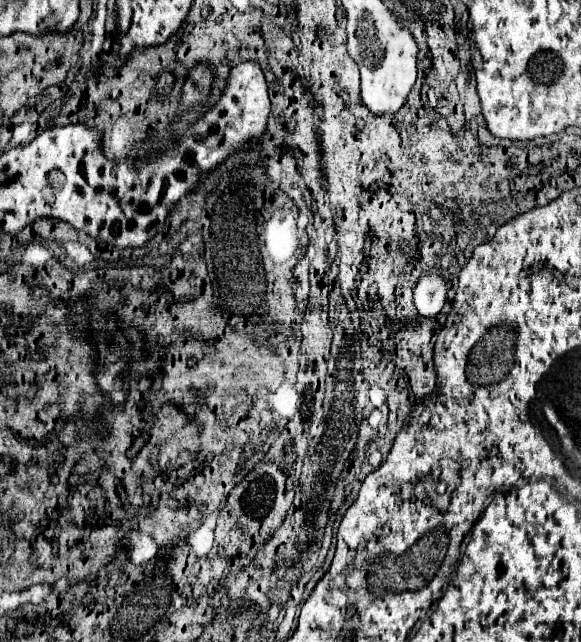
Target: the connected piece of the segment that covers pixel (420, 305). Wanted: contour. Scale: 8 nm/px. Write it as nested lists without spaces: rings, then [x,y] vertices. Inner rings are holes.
[[[430,270],[424,274],[414,288],[414,306],[416,310],[426,316],[434,318],[446,300],[446,280],[438,274],[438,270]]]

